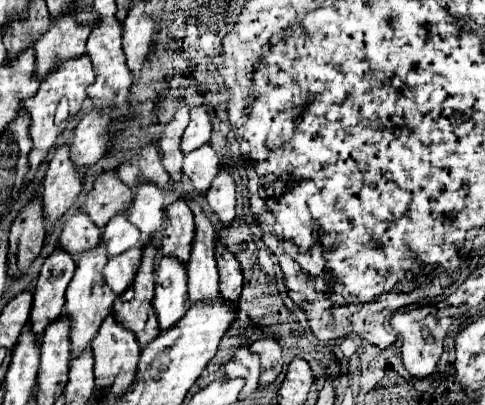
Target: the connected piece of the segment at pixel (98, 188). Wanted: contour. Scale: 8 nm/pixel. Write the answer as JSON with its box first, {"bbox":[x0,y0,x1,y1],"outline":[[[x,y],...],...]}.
{"bbox":[84,172,132,228],"outline":[[[100,172],[94,180],[92,190],[86,196],[84,212],[90,216],[90,220],[104,228],[108,220],[124,212],[132,202],[132,190],[116,176],[116,172]]]}

